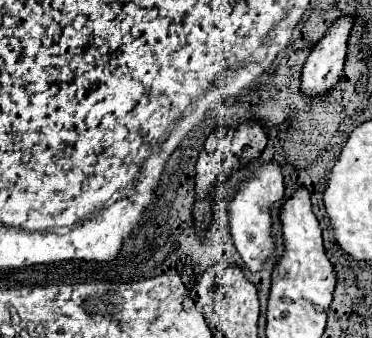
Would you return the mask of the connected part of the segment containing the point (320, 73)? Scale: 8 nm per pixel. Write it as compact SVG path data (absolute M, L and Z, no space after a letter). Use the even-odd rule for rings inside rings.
M341 16L315 44L301 74L303 94L317 96L321 92L331 90L331 86L339 82L339 76L343 74L343 62L351 26L353 26L353 16Z

